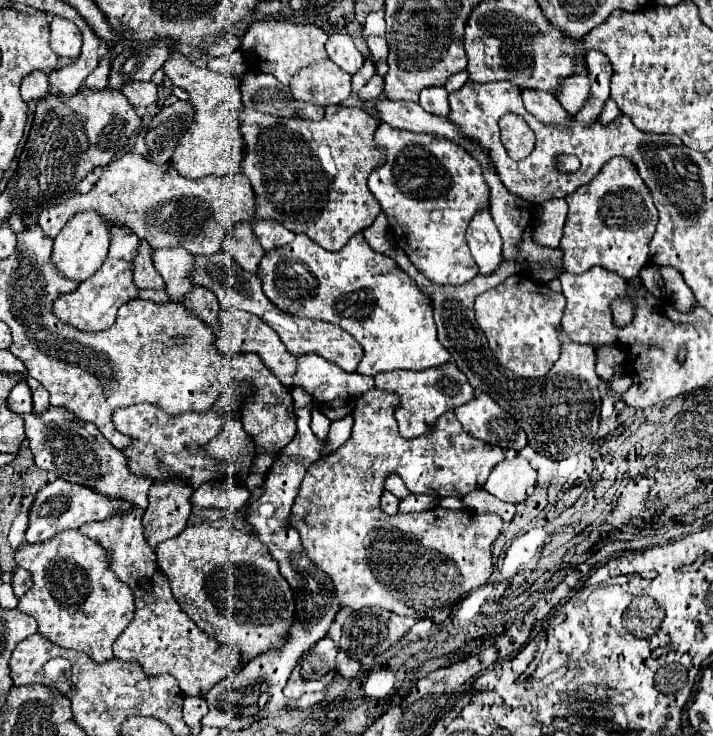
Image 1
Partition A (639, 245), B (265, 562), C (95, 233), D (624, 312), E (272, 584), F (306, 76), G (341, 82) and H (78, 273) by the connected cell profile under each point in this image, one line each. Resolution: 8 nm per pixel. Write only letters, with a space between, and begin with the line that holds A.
A
B E
C H
D
F G

